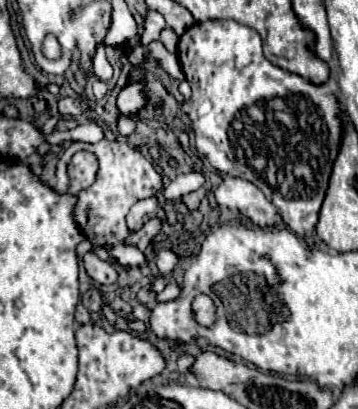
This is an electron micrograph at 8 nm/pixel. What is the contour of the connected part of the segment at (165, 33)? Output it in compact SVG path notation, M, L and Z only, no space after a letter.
M163 28L161 30L161 40L159 40L171 54L177 52L177 42L179 42L179 36L171 30L171 28Z

